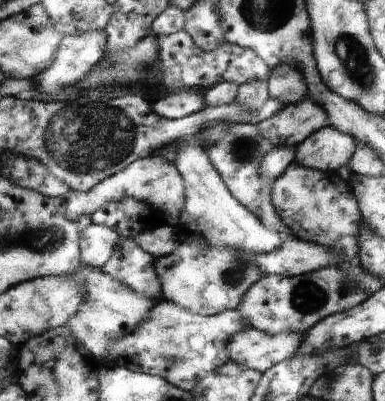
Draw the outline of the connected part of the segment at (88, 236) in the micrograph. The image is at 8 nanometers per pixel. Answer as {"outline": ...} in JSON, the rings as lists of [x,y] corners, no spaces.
{"outline":[[[92,223],[82,233],[82,245],[84,245],[84,266],[101,269],[104,263],[110,259],[112,249],[120,242],[120,235],[112,228]]]}

